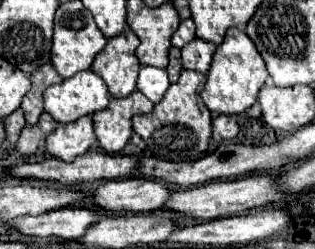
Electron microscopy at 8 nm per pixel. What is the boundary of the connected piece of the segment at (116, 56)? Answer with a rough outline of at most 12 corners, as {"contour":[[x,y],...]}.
{"contour":[[126,28],[92,62],[114,98],[136,90],[138,36]]}

